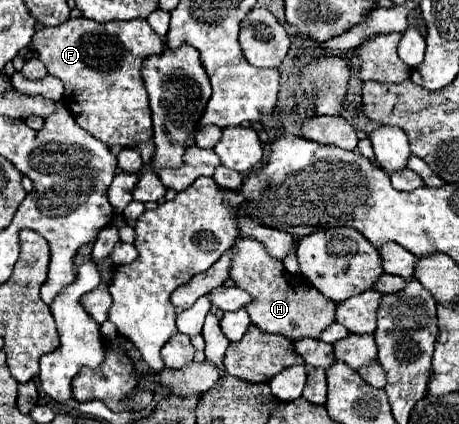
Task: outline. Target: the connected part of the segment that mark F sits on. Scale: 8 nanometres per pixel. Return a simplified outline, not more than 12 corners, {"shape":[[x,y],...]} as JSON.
{"shape":[[146,19],[42,27],[32,47],[108,147],[152,137]]}

